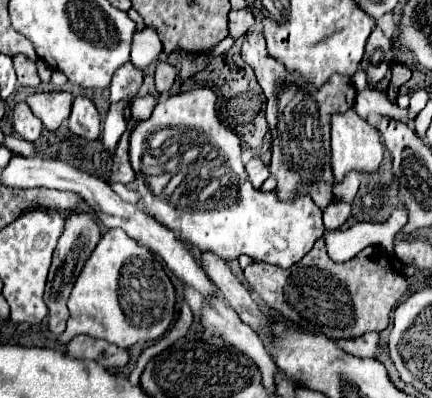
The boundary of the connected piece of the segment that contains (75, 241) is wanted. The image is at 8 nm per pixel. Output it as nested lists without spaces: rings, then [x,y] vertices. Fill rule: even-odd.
[[[72,212],[68,216],[66,226],[64,226],[64,234],[58,240],[58,248],[54,252],[54,258],[52,258],[48,284],[46,284],[46,294],[44,294],[44,300],[46,300],[46,306],[48,306],[48,328],[50,328],[50,332],[60,334],[60,332],[66,330],[66,320],[68,320],[66,302],[70,298],[70,292],[72,292],[72,288],[76,284],[76,278],[78,278],[84,262],[88,260],[88,256],[96,248],[98,240],[100,240],[100,228],[98,228],[96,220],[90,214]]]

